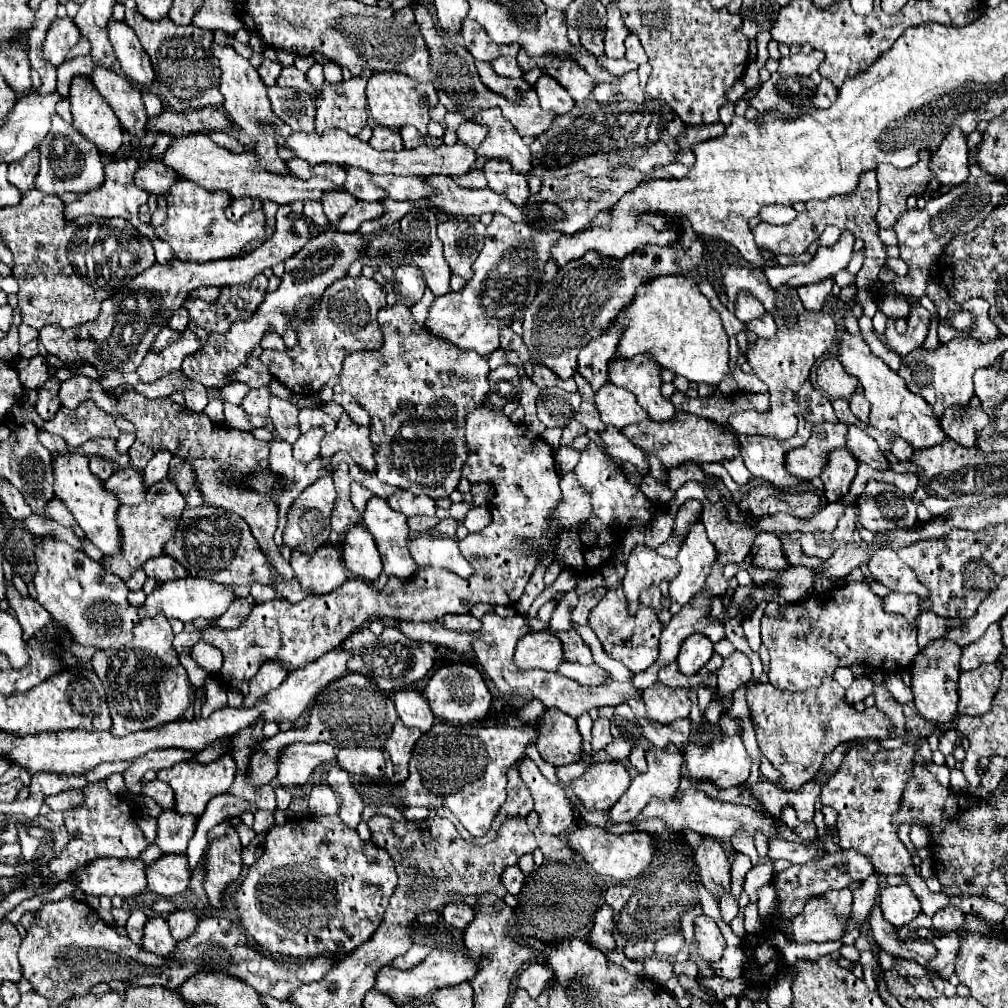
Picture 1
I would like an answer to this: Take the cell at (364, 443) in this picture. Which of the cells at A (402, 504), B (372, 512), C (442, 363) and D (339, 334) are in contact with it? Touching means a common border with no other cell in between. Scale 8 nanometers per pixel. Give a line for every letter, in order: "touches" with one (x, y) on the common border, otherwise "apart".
A: apart
B: apart
C: touches (370, 440)
D: apart

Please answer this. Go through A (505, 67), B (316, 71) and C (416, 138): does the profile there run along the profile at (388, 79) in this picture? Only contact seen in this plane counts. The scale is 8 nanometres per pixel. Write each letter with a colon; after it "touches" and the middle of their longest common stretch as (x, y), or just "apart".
A: apart
B: apart
C: touches (413, 127)

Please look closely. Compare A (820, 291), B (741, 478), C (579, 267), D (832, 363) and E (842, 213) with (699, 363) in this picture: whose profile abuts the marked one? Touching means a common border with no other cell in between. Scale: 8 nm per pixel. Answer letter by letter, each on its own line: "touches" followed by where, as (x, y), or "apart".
A: apart
B: apart
C: touches (645, 282)
D: apart
E: apart

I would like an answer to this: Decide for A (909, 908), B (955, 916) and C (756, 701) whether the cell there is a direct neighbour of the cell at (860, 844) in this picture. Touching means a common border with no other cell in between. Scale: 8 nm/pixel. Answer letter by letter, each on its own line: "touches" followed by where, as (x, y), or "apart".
A: touches (915, 895)
B: touches (950, 906)
C: touches (870, 738)

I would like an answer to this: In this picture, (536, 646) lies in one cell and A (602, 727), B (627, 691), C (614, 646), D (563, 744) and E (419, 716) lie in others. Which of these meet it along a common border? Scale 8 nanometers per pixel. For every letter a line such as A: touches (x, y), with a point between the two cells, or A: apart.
A: apart
B: touches (536, 668)
C: apart
D: apart
E: apart

